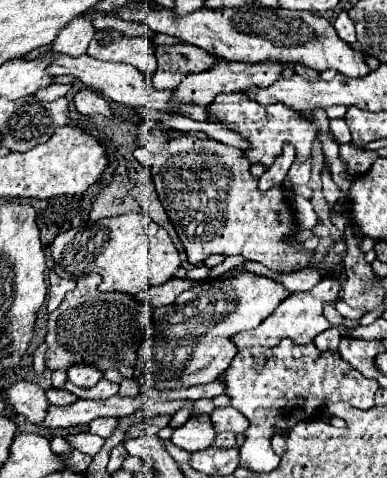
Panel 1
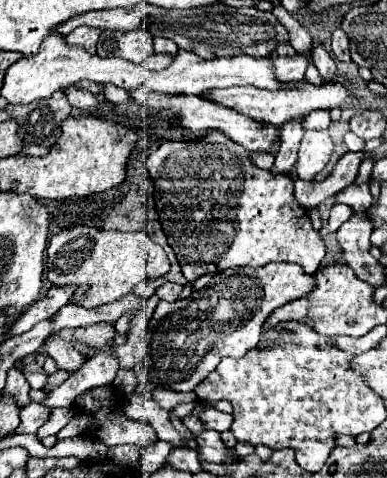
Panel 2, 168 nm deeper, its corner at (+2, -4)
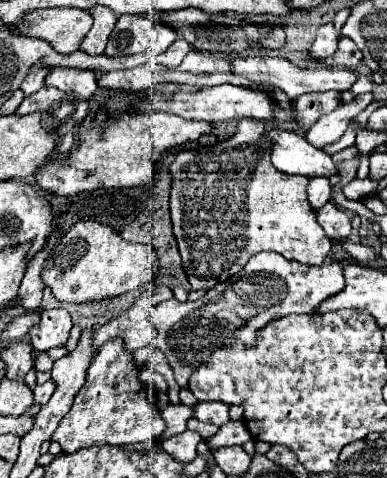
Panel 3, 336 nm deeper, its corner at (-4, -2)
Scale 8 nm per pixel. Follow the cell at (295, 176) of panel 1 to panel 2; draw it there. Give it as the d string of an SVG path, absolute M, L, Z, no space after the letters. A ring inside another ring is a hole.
M308 130L302 138L298 152L298 166L296 166L298 178L314 180L314 176L322 172L324 166L328 164L332 152L334 144L328 130Z

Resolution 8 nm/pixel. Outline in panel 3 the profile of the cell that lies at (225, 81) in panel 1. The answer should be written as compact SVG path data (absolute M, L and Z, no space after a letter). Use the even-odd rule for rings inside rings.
M330 22L324 24L324 26L320 26L318 28L318 36L316 36L316 40L312 42L312 46L308 50L310 56L314 60L324 60L324 58L332 56L336 52L336 48L338 48L338 38L340 36L334 32L334 28L332 28Z

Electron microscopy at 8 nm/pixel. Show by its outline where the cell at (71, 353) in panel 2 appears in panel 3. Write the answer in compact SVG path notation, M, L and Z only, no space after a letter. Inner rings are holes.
M64 308L44 310L40 314L40 324L36 328L32 328L32 332L30 332L32 346L40 352L64 346L68 340L70 328L72 328L72 322L70 322L68 310L64 310Z

